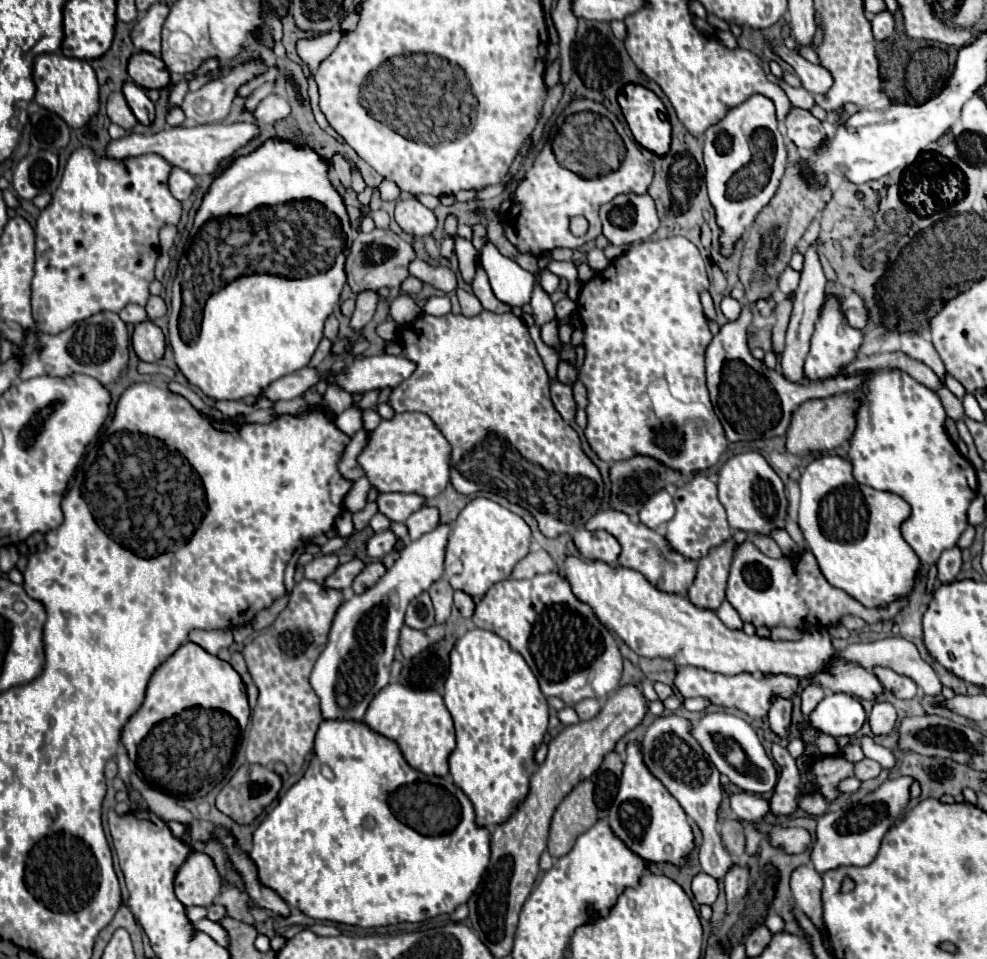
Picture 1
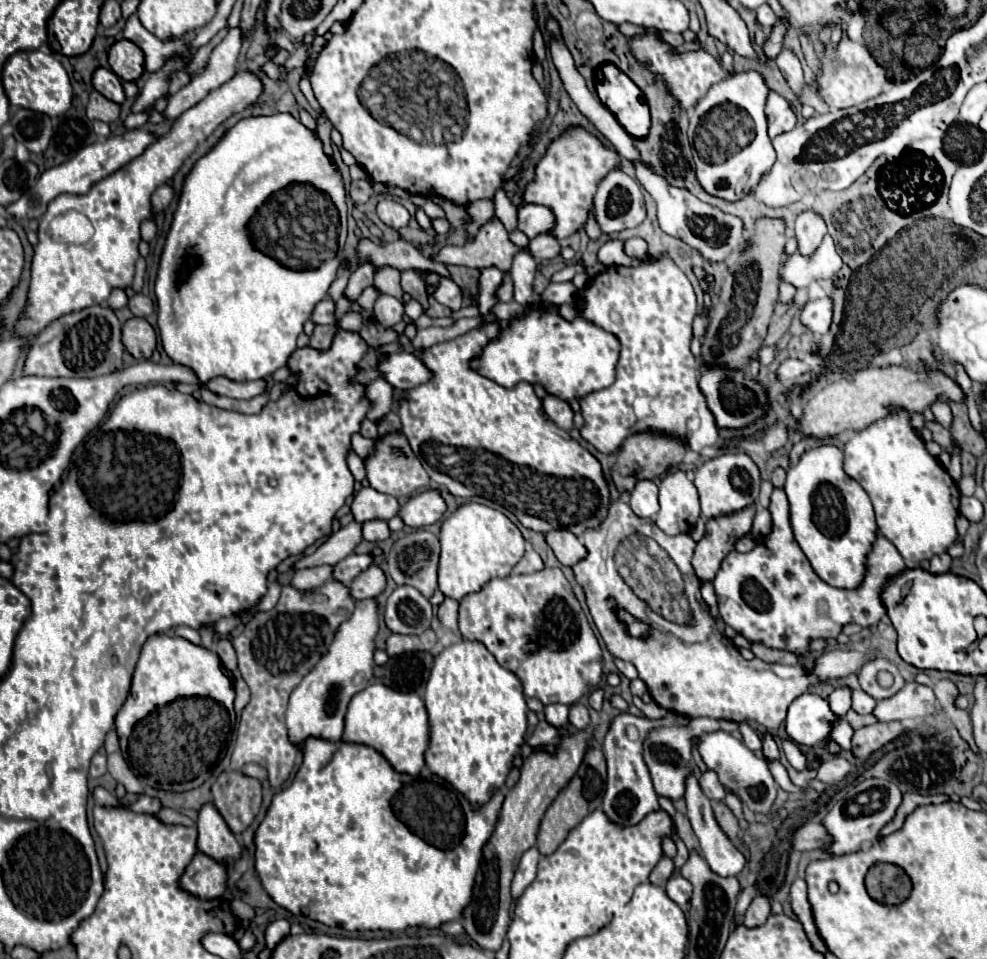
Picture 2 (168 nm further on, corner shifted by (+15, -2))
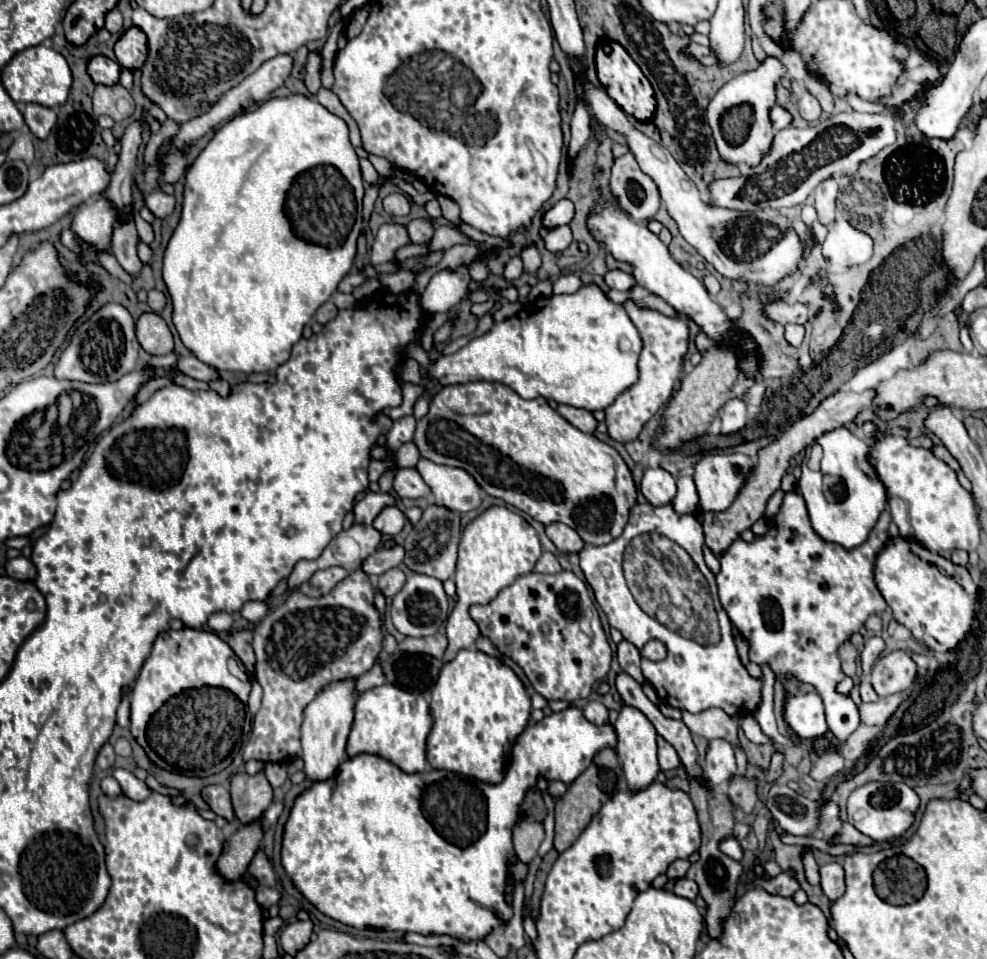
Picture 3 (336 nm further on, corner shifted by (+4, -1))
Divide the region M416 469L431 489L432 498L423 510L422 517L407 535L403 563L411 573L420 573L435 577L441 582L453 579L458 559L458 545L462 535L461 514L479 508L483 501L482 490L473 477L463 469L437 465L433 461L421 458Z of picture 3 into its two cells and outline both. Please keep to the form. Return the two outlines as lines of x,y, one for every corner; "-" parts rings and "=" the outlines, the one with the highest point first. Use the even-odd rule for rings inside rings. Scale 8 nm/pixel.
425,458
419,459
416,469
431,489
432,505
464,514
479,508
483,501
481,487
463,469
437,465
=
430,502
423,510
422,517
407,535
404,548
403,563
411,573
420,573
435,577
441,582
453,579
458,559
458,545
462,535
461,514
445,507
432,505

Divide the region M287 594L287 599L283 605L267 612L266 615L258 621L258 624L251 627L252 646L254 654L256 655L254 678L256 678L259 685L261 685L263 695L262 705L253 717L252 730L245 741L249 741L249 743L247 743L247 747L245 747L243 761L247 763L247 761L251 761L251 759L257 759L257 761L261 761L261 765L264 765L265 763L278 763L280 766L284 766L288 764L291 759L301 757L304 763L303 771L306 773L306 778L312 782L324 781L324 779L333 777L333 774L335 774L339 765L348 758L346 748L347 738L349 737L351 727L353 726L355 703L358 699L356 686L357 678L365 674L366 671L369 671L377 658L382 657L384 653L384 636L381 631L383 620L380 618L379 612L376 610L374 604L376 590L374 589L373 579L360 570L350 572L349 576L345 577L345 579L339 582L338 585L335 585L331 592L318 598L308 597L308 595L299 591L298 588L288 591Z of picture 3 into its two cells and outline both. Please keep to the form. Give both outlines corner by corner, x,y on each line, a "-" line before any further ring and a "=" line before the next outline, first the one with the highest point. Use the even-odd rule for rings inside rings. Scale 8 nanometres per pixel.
363,571
350,572
349,576
335,585
334,589
318,598
308,597
298,588
287,592
288,596
283,605
266,613
258,624
251,627
252,646
256,655
254,678
263,690
262,705
254,715
252,730
245,742
243,761
257,759
260,764
278,763
280,766
288,764
293,758
302,756
300,742
300,725
303,711
317,692
331,681
356,677
371,669
377,658
382,657
384,645
381,631
383,620
375,608
373,579
=
356,677
327,683
303,711
300,725
301,758
306,778
312,782
333,777
339,765
348,758
347,738
353,726
355,703
358,699
356,684

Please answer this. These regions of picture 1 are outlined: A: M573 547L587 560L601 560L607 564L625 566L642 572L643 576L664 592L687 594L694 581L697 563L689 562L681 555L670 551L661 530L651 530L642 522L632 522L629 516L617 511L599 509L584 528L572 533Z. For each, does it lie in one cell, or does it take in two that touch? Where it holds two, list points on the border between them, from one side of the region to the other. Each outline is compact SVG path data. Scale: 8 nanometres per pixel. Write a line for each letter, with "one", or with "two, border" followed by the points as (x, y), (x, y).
A: two, border (583, 528), (589, 530), (604, 529), (608, 531), (620, 545), (618, 562)

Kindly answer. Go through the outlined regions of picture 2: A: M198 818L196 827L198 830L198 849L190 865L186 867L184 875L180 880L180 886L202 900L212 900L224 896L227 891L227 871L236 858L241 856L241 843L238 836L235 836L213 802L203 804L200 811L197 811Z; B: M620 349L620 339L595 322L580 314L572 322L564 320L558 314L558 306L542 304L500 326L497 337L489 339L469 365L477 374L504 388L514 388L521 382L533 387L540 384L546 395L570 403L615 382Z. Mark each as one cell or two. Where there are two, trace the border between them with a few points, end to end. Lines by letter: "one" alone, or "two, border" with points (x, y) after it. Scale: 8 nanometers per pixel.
A: two, border (199, 851), (223, 861), (228, 866)
B: one

